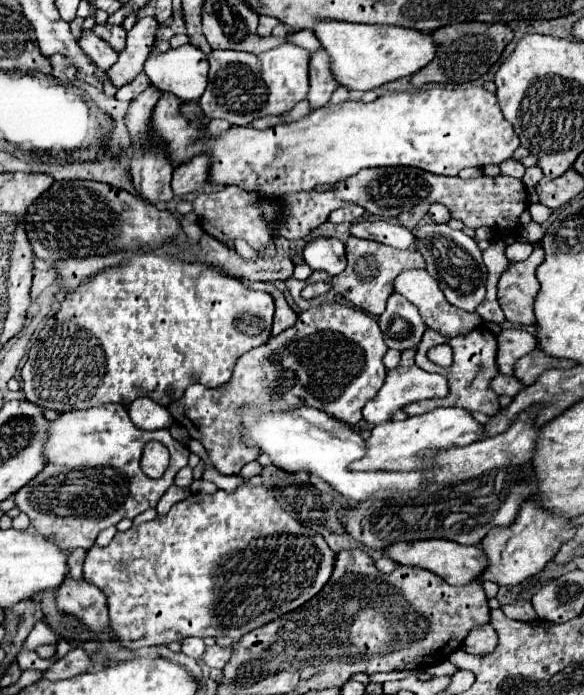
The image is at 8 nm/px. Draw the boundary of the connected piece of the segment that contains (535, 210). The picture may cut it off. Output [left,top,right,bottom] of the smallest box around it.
[528,203,552,223]

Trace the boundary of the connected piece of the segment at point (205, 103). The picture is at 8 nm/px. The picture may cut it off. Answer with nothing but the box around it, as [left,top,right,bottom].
[200,43,310,125]

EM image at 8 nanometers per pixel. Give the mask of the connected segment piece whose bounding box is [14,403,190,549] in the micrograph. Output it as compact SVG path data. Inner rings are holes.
M106 403L92 409L72 409L50 421L48 439L44 443L44 471L28 481L16 495L16 507L30 517L38 535L54 539L64 549L90 549L96 535L116 525L120 519L134 519L142 511L156 507L160 497L174 483L174 475L188 465L188 447L172 439L168 429L142 431L130 417L126 407ZM148 441L160 441L170 451L170 465L160 479L150 479L140 469L142 449Z

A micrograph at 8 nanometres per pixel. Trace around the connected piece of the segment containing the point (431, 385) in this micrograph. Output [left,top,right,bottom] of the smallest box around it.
[364,349,448,425]

